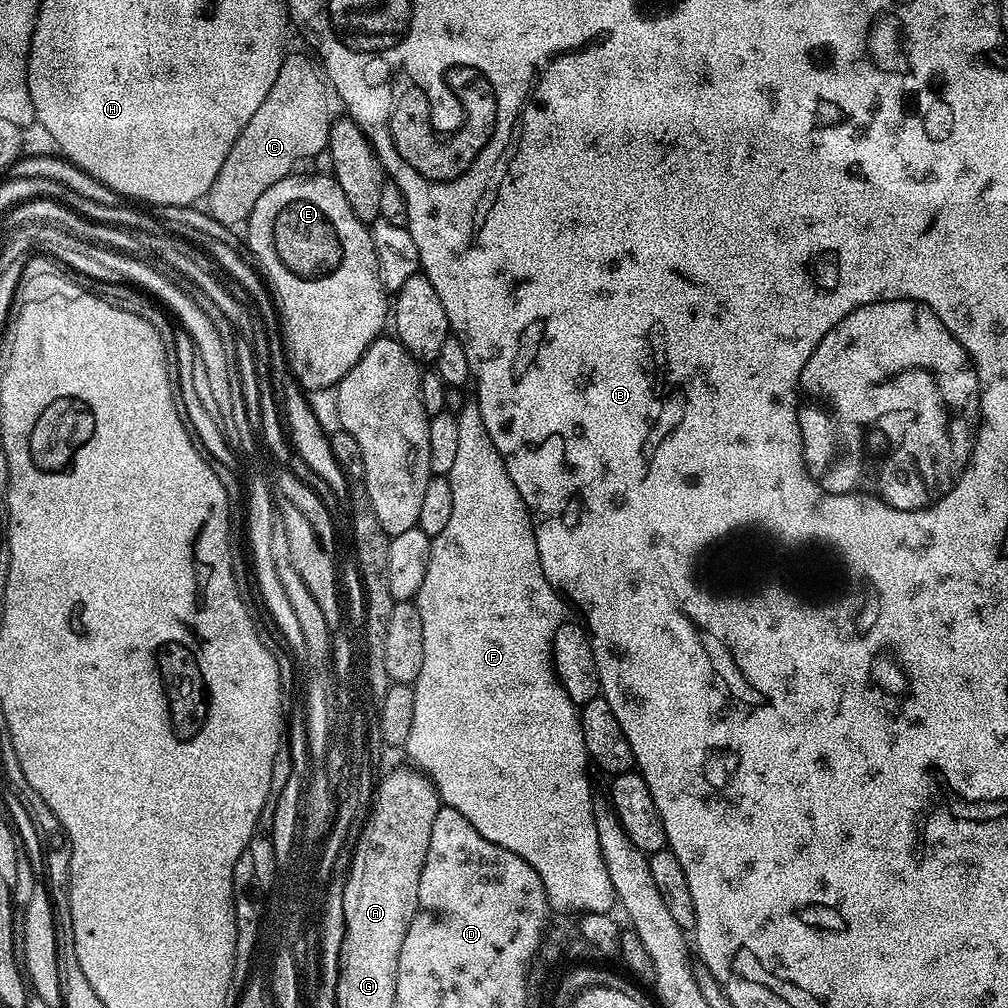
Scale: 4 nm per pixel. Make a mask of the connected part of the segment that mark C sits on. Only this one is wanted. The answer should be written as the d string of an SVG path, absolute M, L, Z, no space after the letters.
M292 51L285 55L278 79L270 86L270 94L266 94L254 118L246 122L234 146L230 146L230 154L226 154L222 170L218 170L218 178L210 182L206 211L226 229L235 230L239 224L240 227L247 225L254 202L258 202L274 182L282 182L282 178L293 175L299 160L311 161L328 147L328 135L334 123L332 108L328 105L330 88L313 57L308 56Z

